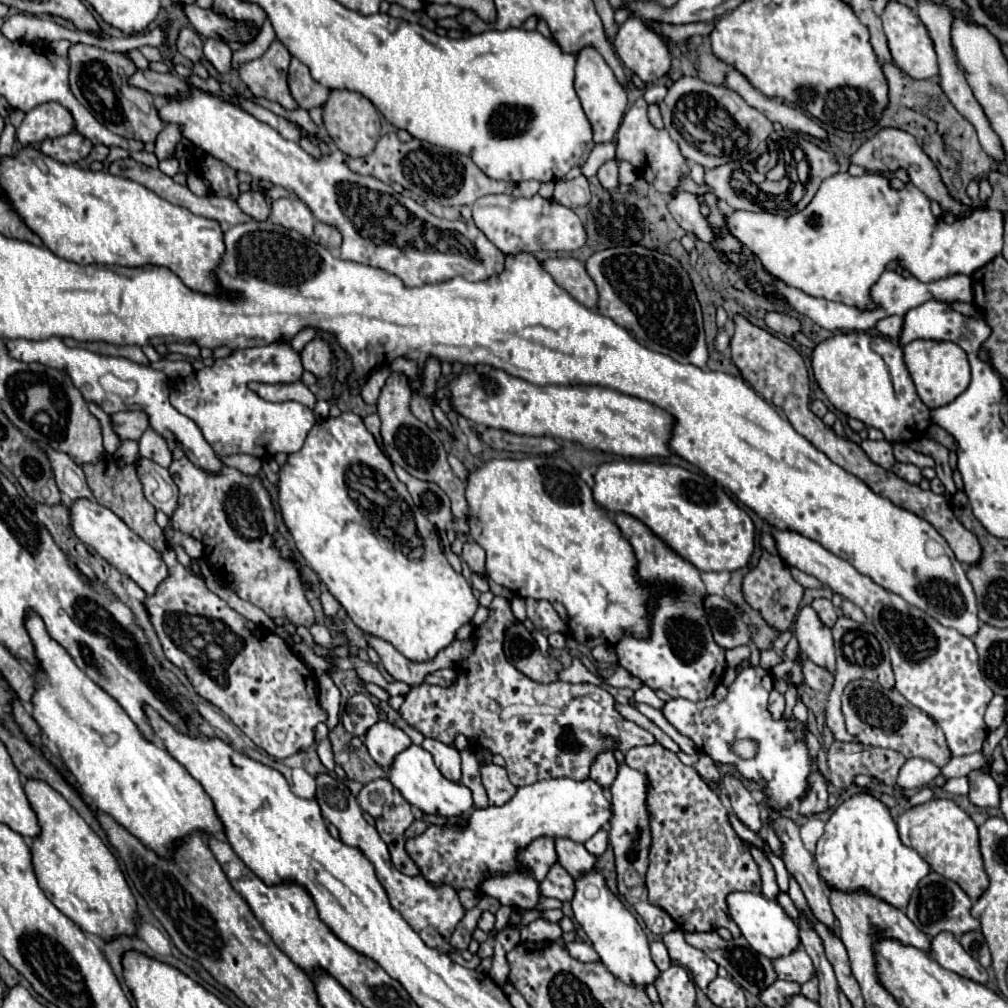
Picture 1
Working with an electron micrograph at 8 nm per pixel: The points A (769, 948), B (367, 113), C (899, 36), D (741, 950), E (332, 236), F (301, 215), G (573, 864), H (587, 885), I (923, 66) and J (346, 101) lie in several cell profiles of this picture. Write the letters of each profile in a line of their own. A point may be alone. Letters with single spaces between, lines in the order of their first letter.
A
B J
C I
D
E
F
G
H

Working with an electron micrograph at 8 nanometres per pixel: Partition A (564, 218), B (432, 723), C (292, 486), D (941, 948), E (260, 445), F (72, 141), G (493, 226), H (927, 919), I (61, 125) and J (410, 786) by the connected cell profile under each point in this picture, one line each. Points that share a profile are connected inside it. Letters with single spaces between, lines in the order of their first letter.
A G
B
C
D
E
F
H
I
J

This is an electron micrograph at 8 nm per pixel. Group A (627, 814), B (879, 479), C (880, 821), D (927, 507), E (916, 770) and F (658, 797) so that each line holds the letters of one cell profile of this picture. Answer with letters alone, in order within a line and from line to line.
A
B D
C
E
F

